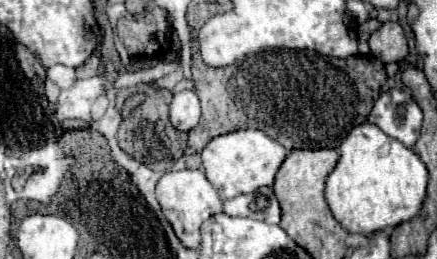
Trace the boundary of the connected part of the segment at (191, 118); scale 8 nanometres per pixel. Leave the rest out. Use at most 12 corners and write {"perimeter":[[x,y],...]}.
{"perimeter":[[195,91],[171,101],[171,125],[191,131],[201,119]]}

